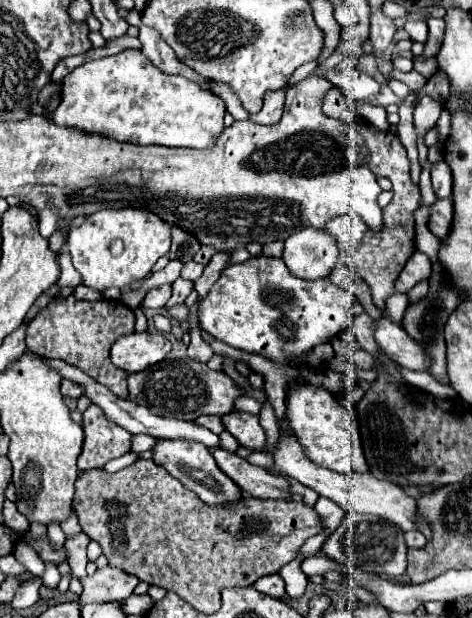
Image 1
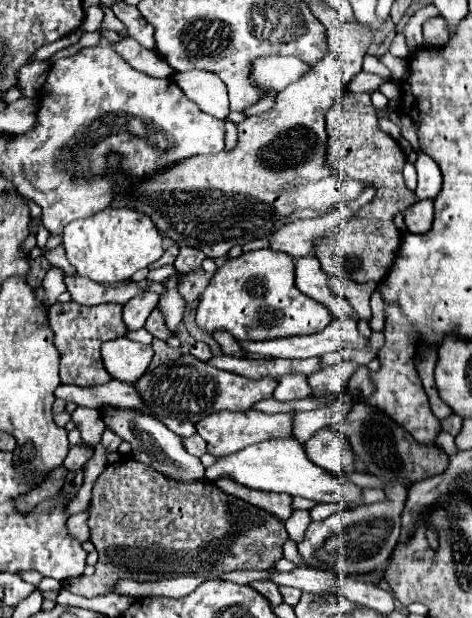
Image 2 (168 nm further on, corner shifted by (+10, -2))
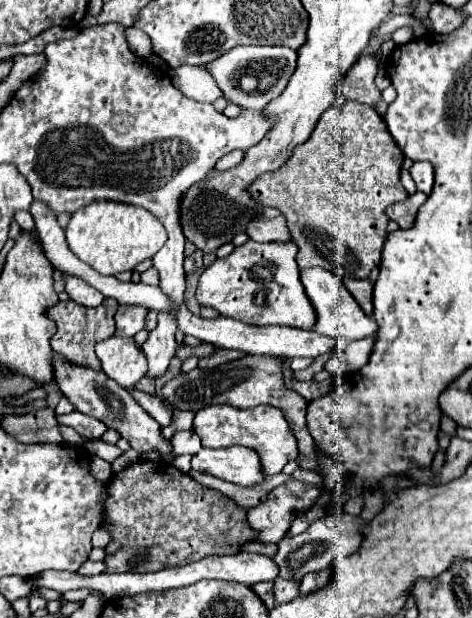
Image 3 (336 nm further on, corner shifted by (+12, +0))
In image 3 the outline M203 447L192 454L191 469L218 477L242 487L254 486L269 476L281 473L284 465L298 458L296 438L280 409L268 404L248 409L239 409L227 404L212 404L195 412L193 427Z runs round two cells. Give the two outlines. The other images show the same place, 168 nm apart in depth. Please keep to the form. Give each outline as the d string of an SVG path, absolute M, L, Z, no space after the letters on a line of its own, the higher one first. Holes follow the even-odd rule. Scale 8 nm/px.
M212 404L195 412L193 427L201 445L208 448L242 446L253 449L260 458L264 476L281 473L284 465L298 458L296 438L280 409L268 404L239 409L227 404Z
M202 447L192 454L191 460L191 469L242 487L254 486L267 479L260 467L258 454L246 447Z

